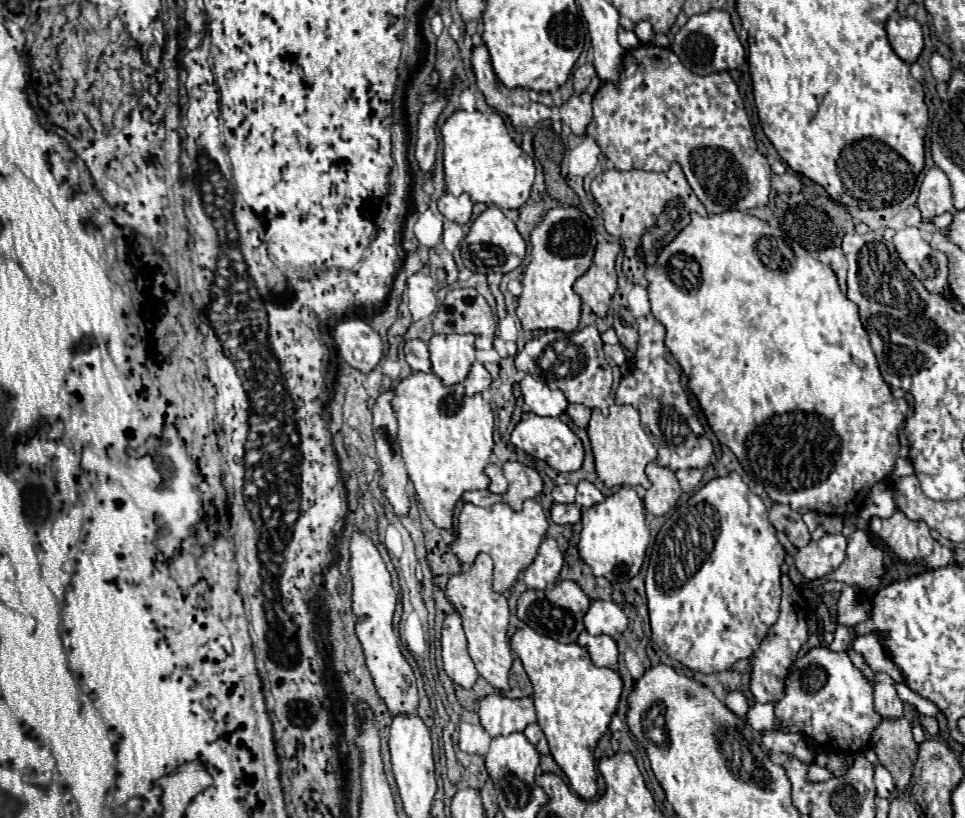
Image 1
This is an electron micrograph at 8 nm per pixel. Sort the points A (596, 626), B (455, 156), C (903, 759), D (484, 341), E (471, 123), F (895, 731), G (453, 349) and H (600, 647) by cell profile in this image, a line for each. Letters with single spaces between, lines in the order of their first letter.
A
B E
C F
D
G
H

